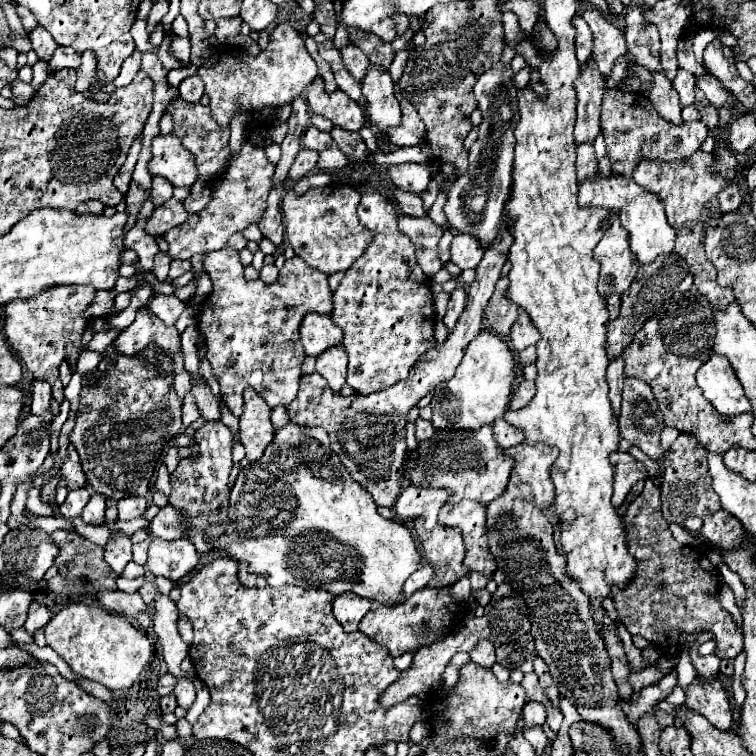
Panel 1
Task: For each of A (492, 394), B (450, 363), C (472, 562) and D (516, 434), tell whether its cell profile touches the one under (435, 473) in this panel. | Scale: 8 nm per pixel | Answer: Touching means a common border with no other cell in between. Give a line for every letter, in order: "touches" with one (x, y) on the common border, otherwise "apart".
A: touches (465, 430)
B: touches (404, 469)
C: touches (469, 499)
D: touches (496, 441)

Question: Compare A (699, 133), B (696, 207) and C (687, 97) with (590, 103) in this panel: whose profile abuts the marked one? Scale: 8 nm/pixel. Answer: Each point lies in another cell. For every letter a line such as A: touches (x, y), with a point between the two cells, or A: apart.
A: touches (600, 109)
B: apart
C: apart

